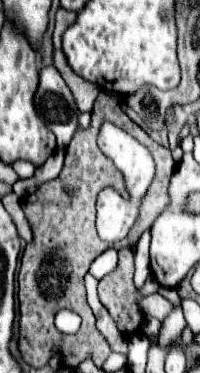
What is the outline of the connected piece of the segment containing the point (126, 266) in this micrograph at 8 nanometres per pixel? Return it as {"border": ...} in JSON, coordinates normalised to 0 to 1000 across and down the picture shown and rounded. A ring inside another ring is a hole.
{"border":[[[595,668],[595,705],[575,727],[525,737],[495,753],[495,802],[545,828],[555,850],[575,850],[595,882],[625,898],[655,898],[695,882],[715,861],[715,839],[685,823],[685,802],[725,786],[685,780],[665,764],[665,678],[655,668]]]}

